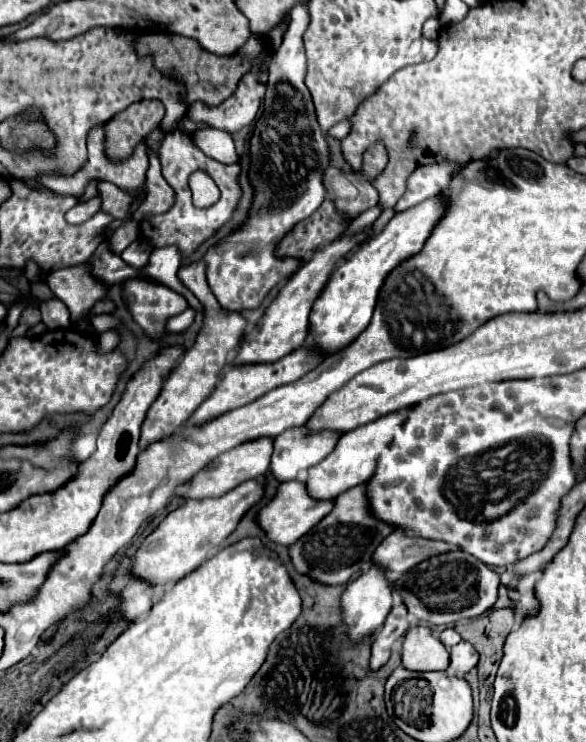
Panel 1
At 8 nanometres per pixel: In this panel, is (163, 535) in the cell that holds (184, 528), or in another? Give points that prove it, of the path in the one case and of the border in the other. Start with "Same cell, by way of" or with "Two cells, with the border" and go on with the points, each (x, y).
Same cell, by way of (173, 527)

